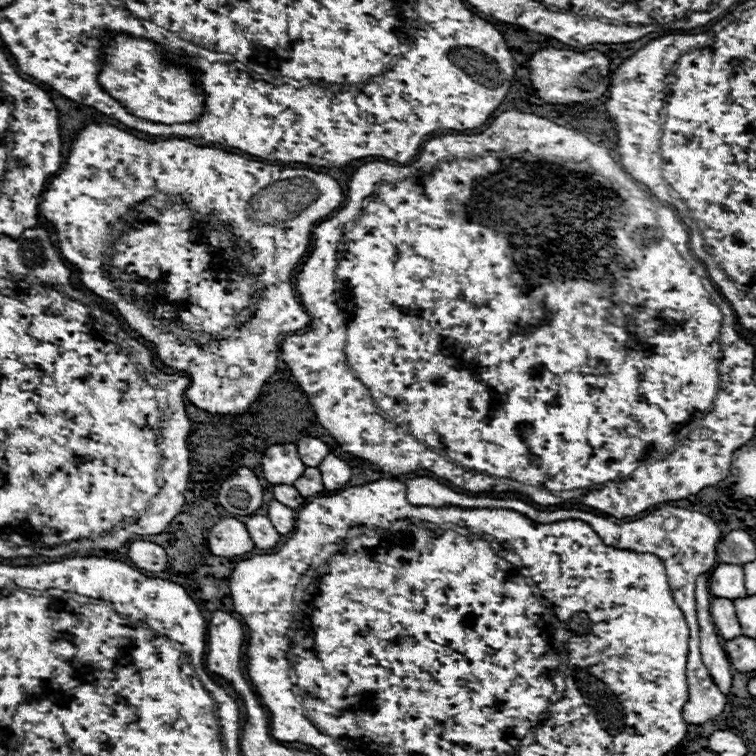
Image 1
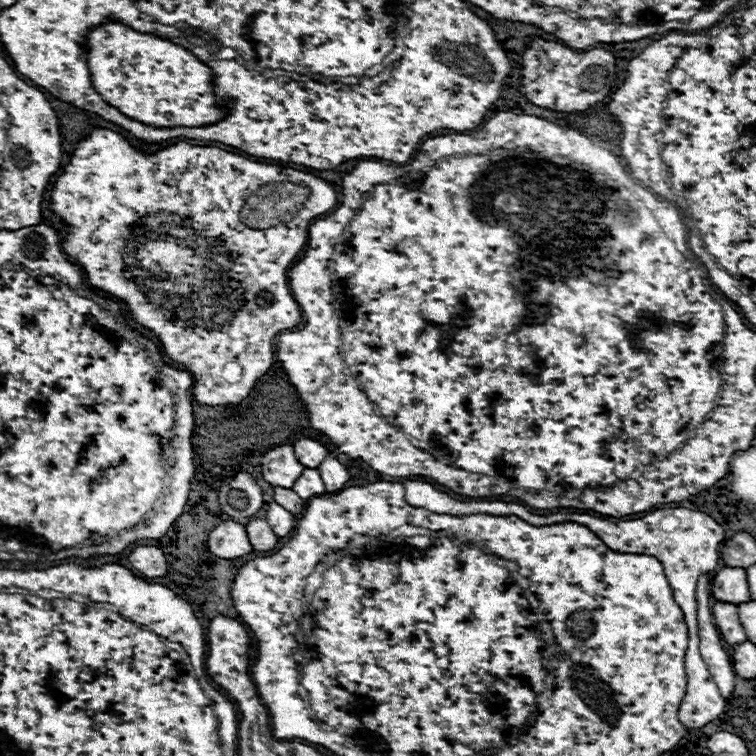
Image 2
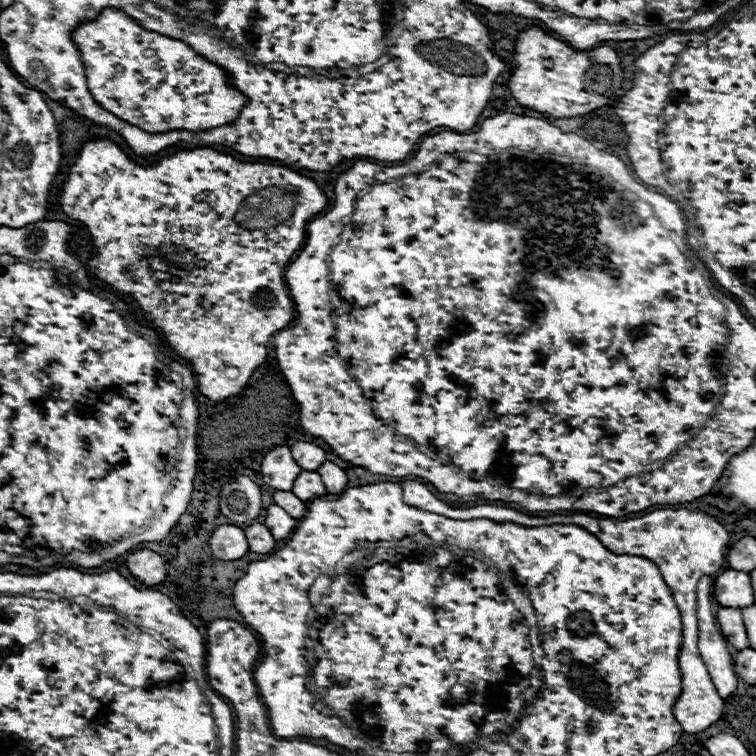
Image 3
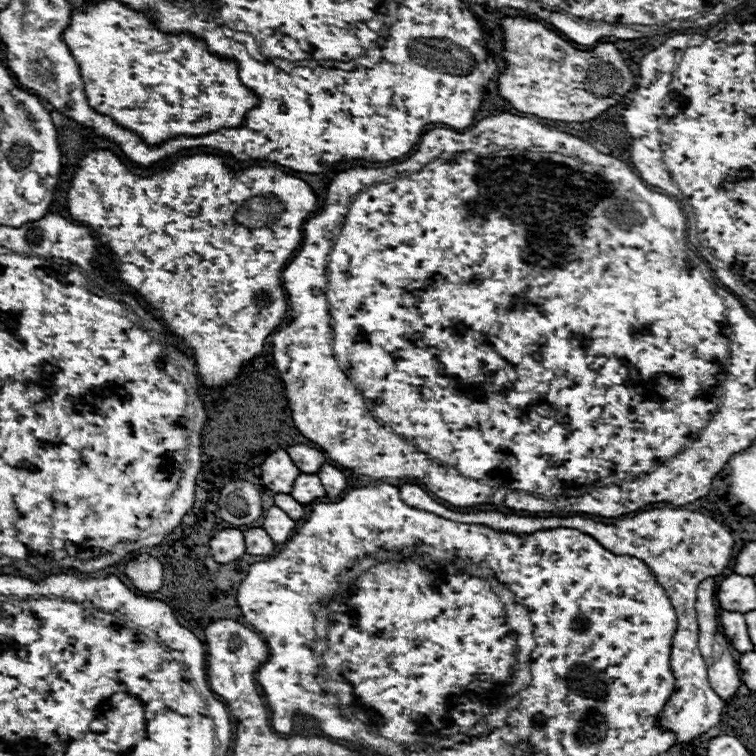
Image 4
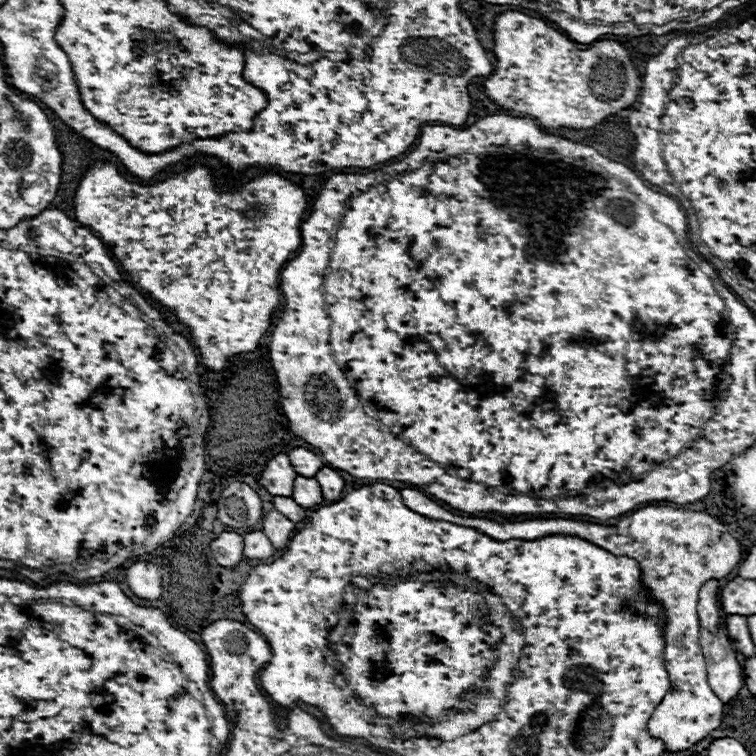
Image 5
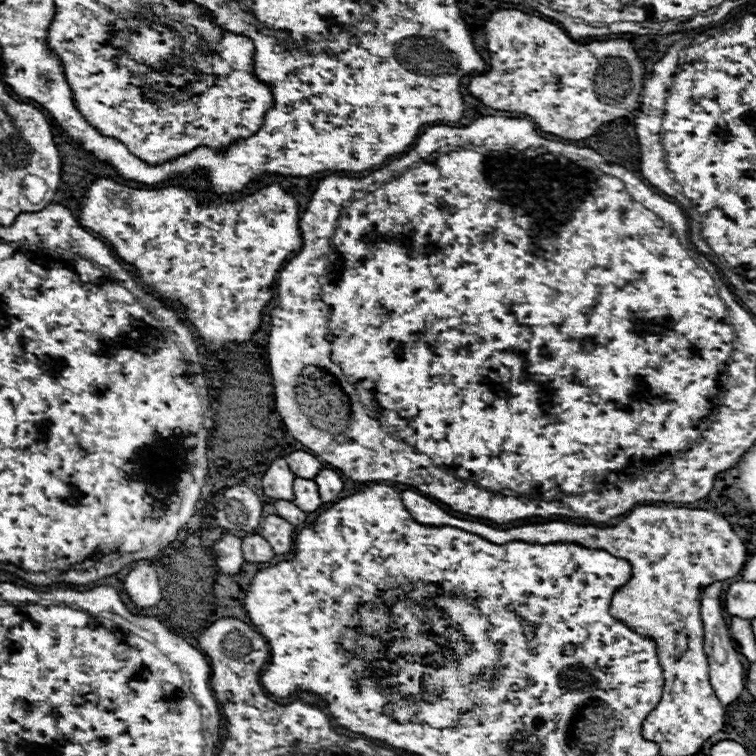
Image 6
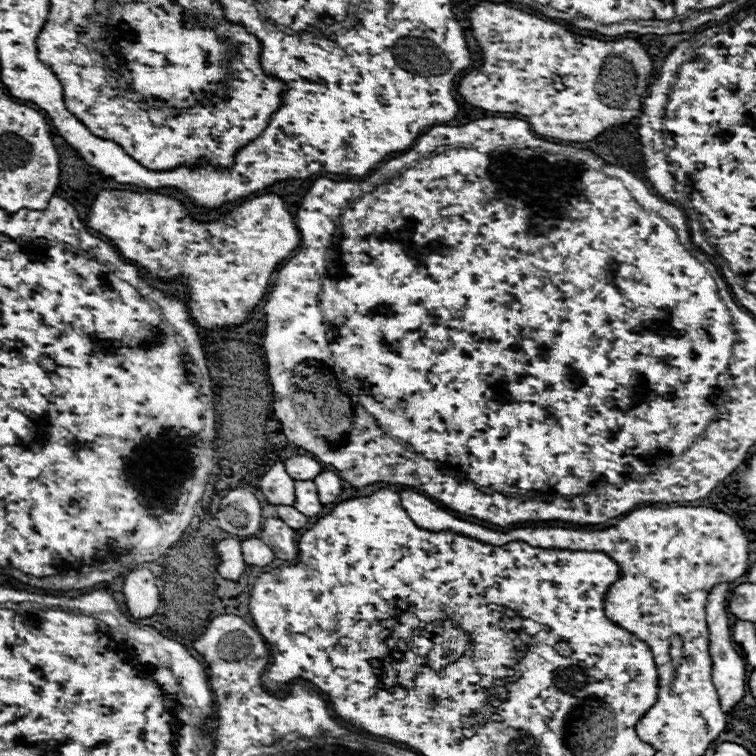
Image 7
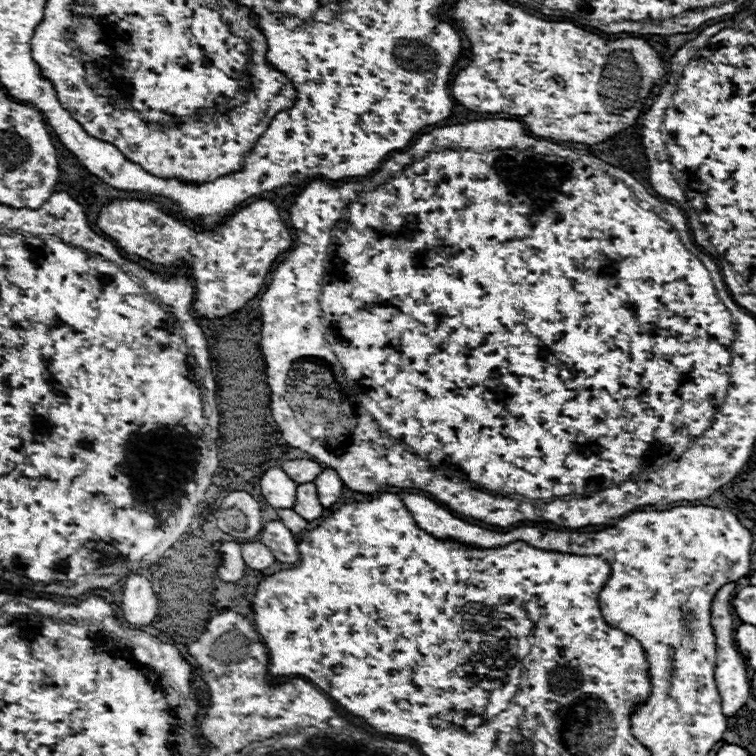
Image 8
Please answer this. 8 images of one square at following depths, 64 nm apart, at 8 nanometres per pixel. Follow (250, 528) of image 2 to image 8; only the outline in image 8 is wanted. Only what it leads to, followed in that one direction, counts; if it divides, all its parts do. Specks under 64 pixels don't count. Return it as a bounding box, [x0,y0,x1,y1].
[242,540,276,570]

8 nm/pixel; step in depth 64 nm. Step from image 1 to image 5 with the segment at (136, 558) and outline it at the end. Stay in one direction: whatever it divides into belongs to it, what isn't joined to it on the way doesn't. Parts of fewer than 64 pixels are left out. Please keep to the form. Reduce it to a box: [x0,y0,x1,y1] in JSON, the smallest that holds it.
[126,562,162,600]

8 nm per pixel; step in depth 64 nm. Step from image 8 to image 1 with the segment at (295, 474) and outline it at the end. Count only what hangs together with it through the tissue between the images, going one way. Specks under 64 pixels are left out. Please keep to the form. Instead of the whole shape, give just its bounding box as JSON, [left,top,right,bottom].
[296,436,330,468]

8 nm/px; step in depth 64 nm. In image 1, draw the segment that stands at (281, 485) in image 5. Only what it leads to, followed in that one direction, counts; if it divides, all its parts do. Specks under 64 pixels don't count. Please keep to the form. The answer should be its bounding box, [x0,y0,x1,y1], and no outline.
[262,442,304,484]

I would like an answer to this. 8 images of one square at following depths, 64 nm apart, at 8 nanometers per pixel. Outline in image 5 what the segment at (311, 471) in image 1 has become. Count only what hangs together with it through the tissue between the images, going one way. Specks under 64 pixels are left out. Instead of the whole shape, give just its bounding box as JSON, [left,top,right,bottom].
[292,476,324,508]

